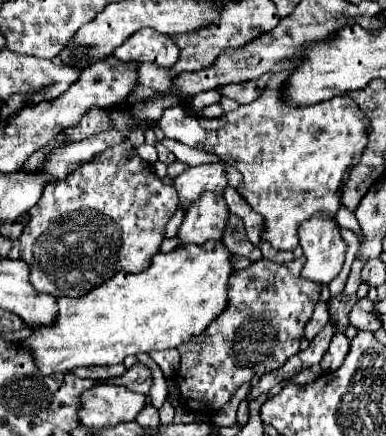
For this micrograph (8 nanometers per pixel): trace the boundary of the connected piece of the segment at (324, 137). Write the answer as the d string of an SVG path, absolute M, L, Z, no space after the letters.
M290 73L270 75L262 95L248 105L240 105L236 111L224 113L220 117L222 127L218 129L204 129L198 117L184 113L182 105L168 107L158 121L166 137L216 153L222 161L234 163L242 173L242 183L236 191L264 217L262 241L282 251L294 251L298 247L298 227L316 211L330 215L338 211L342 179L358 163L366 147L368 127L368 119L348 97L334 97L310 107L286 105L280 97L280 85Z

